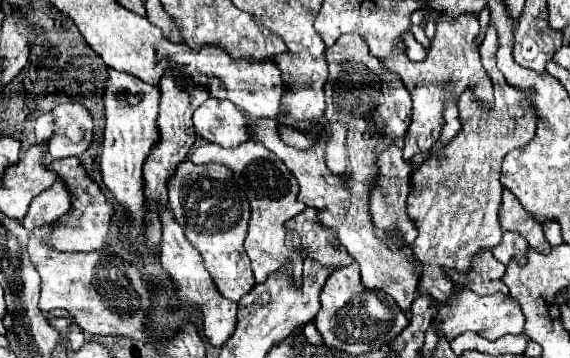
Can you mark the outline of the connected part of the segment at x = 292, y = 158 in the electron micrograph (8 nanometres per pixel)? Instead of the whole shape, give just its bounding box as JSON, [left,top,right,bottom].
[249,34,419,310]

